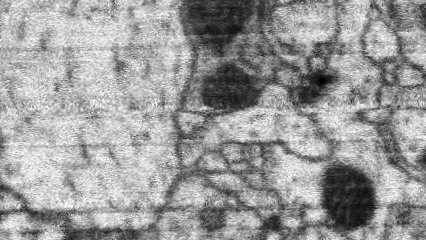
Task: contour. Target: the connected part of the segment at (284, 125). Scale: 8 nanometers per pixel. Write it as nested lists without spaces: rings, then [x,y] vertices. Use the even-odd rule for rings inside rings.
[[[276,79],[260,89],[258,95],[255,95],[254,103],[228,113],[208,115],[200,129],[186,136],[182,135],[177,146],[179,166],[185,171],[195,170],[204,153],[218,151],[218,147],[228,141],[240,145],[279,142],[299,159],[319,159],[331,151],[330,143],[327,143],[326,138],[319,133],[316,122],[296,109],[296,104],[292,100],[292,88],[286,87]]]

